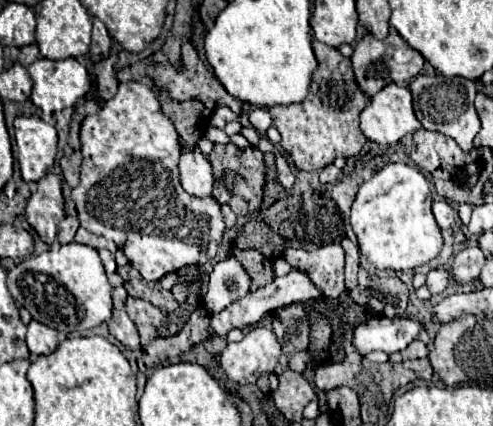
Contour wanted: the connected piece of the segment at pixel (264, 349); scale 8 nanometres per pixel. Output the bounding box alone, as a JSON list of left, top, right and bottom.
[221,327,281,383]

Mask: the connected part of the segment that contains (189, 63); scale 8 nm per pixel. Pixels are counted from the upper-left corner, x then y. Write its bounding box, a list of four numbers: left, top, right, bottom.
[167,43,239,113]

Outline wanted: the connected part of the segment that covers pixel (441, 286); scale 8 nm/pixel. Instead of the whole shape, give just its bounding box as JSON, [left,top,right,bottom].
[425,269,451,295]

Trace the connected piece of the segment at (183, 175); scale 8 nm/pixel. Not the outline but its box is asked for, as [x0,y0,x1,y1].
[179,149,213,197]

